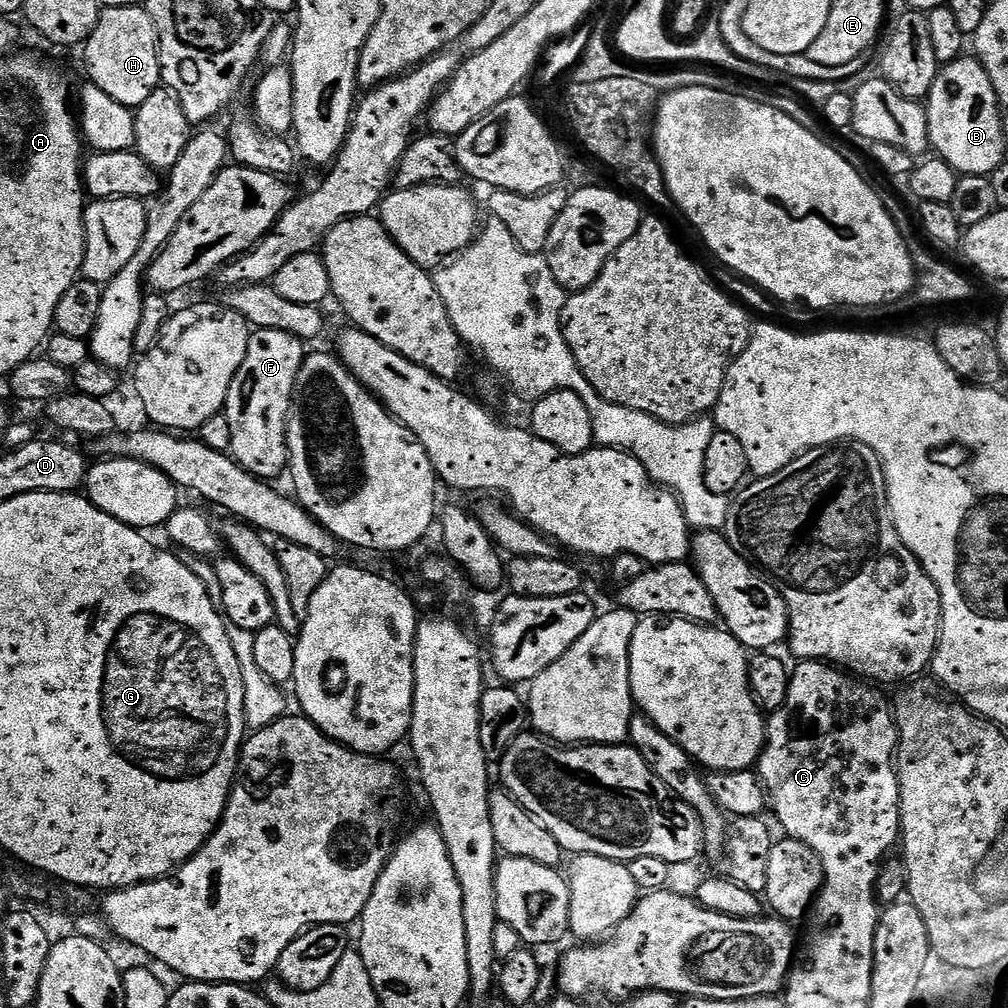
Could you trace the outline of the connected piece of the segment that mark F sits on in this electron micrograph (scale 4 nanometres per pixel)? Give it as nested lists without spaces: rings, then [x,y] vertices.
[[[282,330],[253,331],[249,338],[245,361],[234,374],[230,382],[228,396],[225,398],[222,415],[230,422],[230,438],[232,439],[231,457],[250,474],[261,480],[275,481],[275,476],[285,475],[289,467],[288,459],[288,417],[292,415],[292,402],[296,394],[296,379],[306,355],[305,341],[292,337]]]

